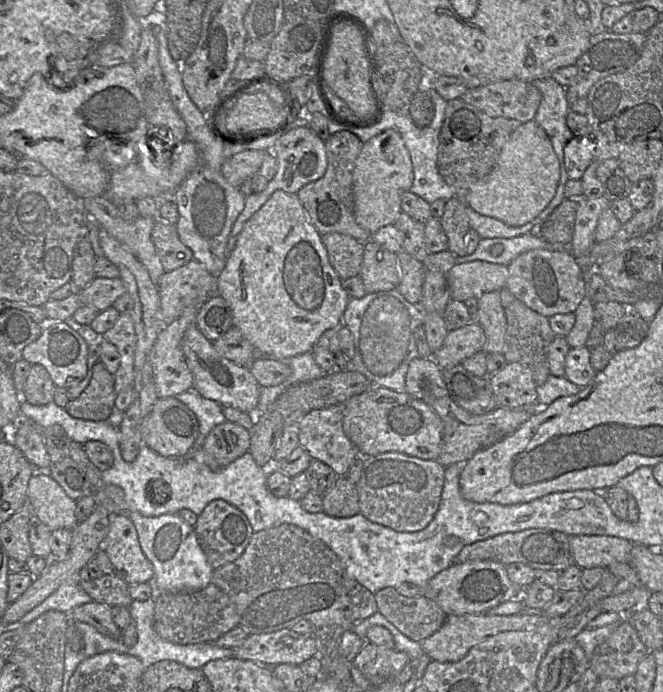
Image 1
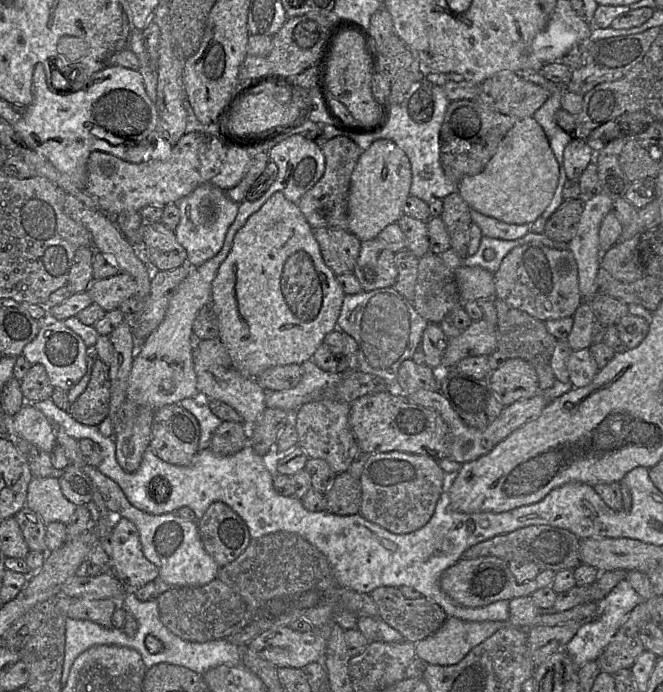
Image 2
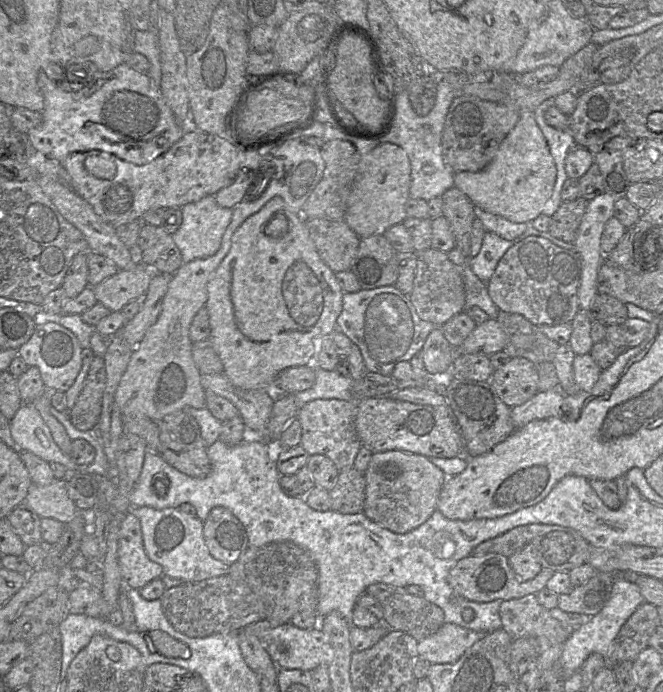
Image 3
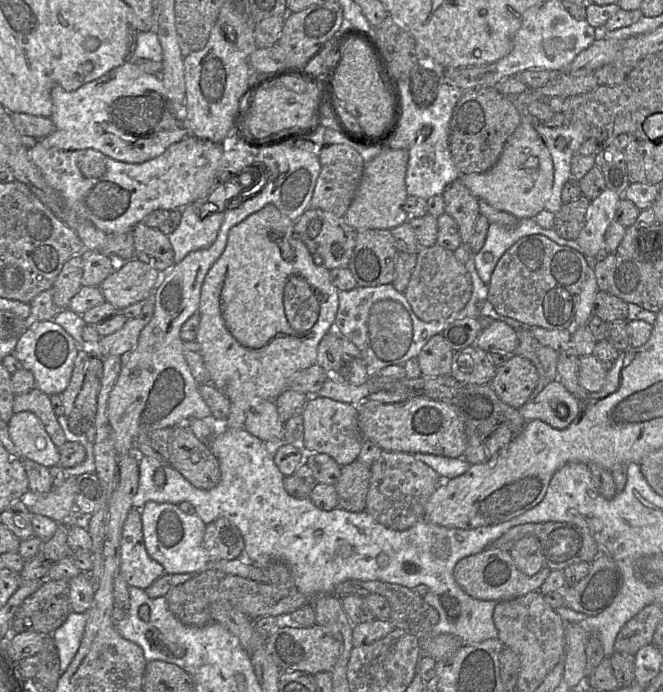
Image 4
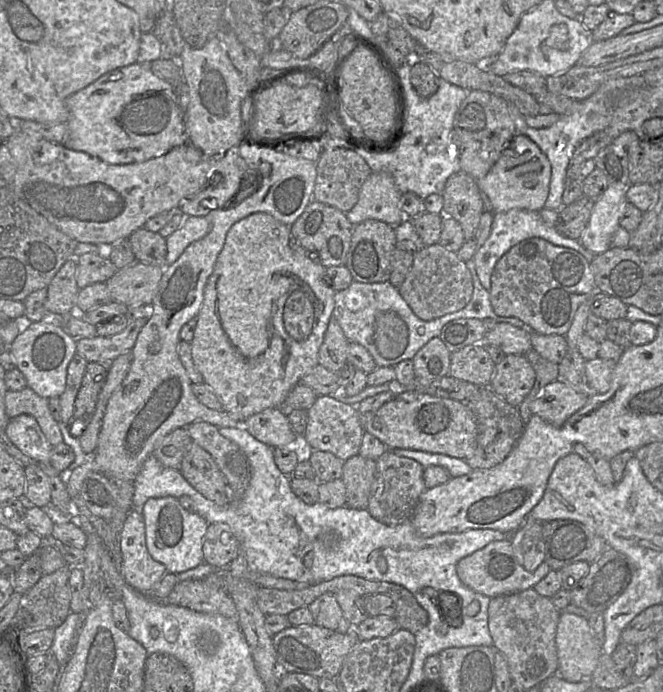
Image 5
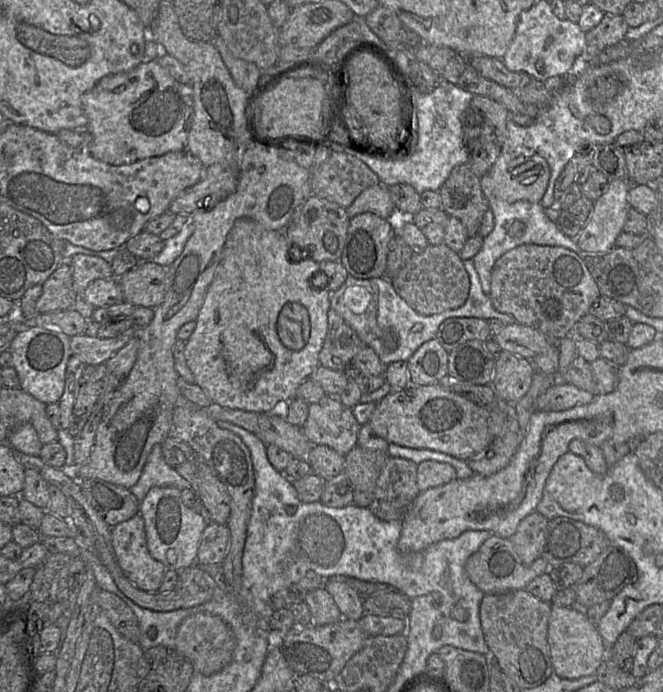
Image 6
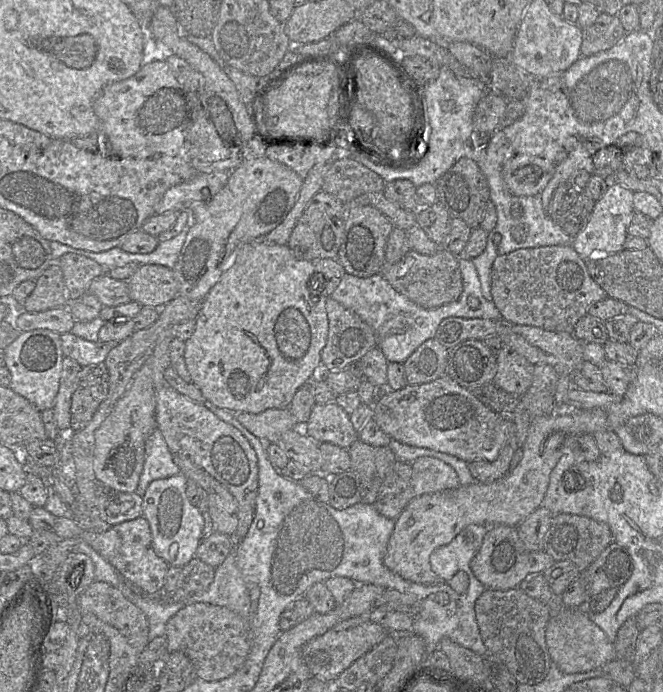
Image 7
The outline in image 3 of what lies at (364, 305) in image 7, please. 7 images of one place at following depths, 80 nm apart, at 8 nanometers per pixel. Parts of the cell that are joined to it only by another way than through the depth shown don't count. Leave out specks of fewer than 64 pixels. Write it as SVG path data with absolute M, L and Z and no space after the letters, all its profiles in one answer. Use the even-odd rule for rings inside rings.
M468 257L465 265L460 267L462 269L462 278L466 294L464 311L472 306L477 306L483 310L490 319L496 319L499 310L488 294L487 283L481 281L468 265L469 258L473 257ZM394 285L371 290L343 293L342 310L336 320L336 330L347 336L360 350L367 372L390 376L395 365L409 361L419 353L429 333L437 328L420 319L409 296Z

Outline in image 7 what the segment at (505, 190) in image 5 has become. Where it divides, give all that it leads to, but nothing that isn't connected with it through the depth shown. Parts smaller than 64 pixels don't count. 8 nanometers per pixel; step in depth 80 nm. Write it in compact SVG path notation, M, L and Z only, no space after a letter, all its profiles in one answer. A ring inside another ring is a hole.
M517 154L507 160L502 169L502 178L508 192L514 196L540 195L555 168L543 158Z

